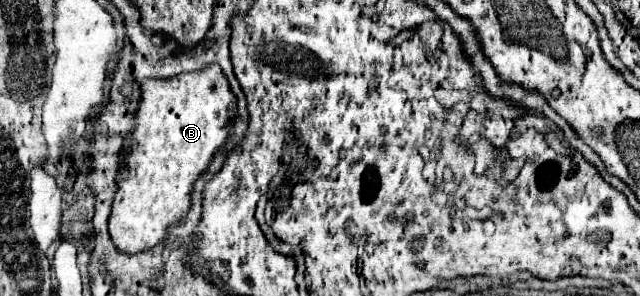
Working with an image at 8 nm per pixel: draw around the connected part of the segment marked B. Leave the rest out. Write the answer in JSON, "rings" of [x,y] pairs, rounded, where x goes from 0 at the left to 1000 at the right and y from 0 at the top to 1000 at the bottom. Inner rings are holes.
{"rings":[[[330,216],[308,243],[277,250],[255,270],[223,277],[223,345],[214,372],[214,426],[202,453],[202,534],[198,574],[186,595],[186,642],[177,669],[170,791],[189,851],[214,858],[255,824],[270,757],[289,743],[298,709],[298,655],[311,595],[333,547],[333,527],[358,473],[361,419],[370,399],[370,324],[358,297],[339,216]]]}

